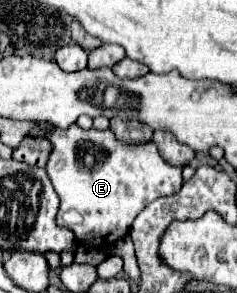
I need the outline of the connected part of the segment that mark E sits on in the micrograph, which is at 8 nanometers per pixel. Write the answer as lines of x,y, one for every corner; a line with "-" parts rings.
76,123
66,131
42,133
36,129
32,135
48,137
54,147
46,171
60,197
56,223
70,229
82,245
114,244
128,233
132,221
148,203
174,195
182,187
182,167
166,163
154,141
128,145
118,141
110,129
86,131

